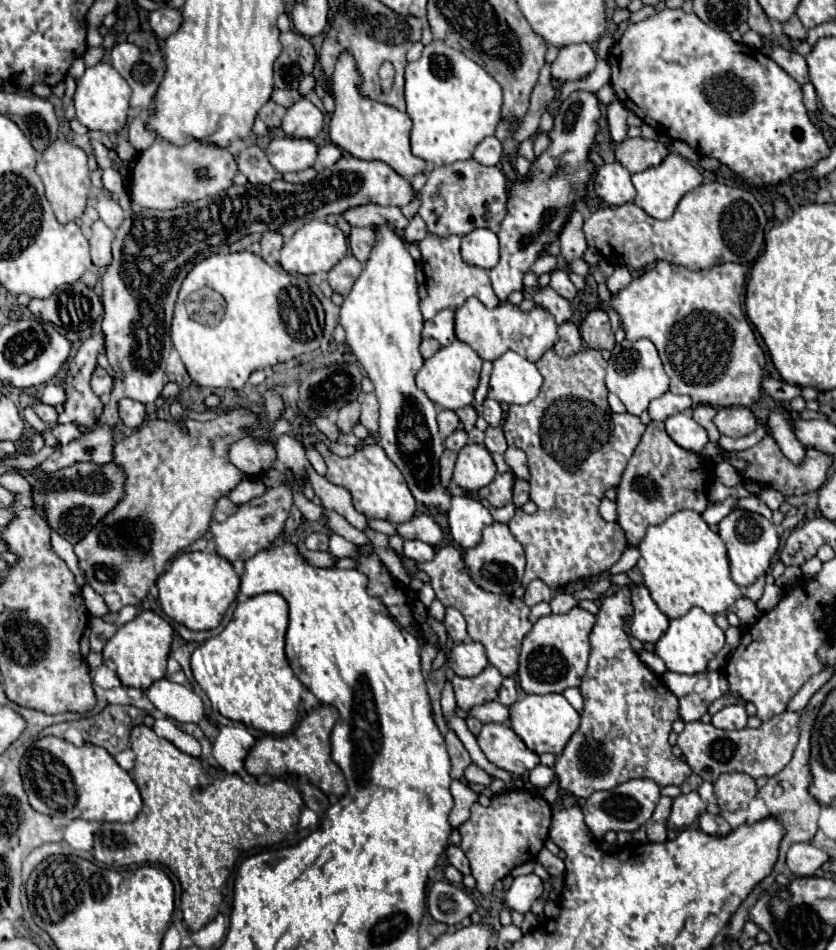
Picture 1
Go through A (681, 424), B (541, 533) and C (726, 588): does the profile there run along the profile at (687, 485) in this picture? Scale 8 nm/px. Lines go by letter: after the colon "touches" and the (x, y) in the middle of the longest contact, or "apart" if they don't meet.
A: touches (679, 445)
B: touches (631, 457)
C: touches (665, 519)

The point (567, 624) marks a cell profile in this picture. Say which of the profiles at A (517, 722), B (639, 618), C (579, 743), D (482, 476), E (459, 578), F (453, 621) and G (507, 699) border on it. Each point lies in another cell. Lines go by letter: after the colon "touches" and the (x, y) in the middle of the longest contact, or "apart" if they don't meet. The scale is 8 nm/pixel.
A: touches (542, 693)
B: apart
C: touches (588, 651)
D: apart
E: touches (520, 649)
F: apart
G: touches (517, 684)

